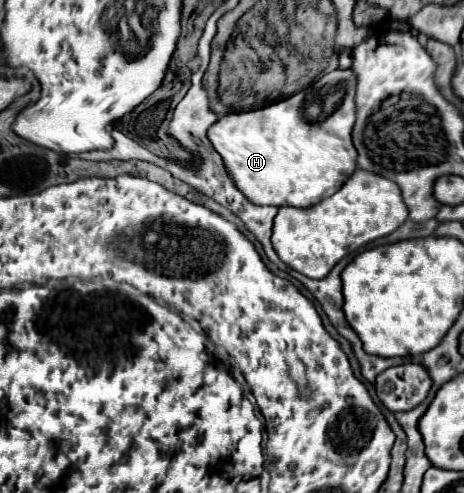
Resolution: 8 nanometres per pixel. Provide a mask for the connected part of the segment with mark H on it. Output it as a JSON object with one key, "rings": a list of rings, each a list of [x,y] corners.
{"rings":[[[336,69],[316,81],[308,93],[302,89],[268,107],[224,115],[210,127],[208,139],[222,155],[238,189],[250,201],[256,201],[256,205],[310,207],[334,195],[354,169],[354,97],[354,71]]]}

